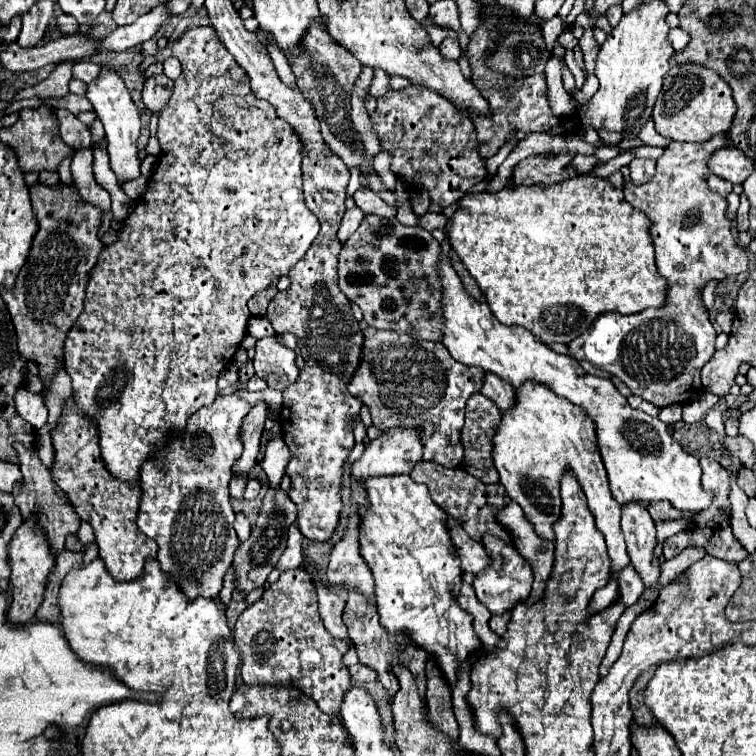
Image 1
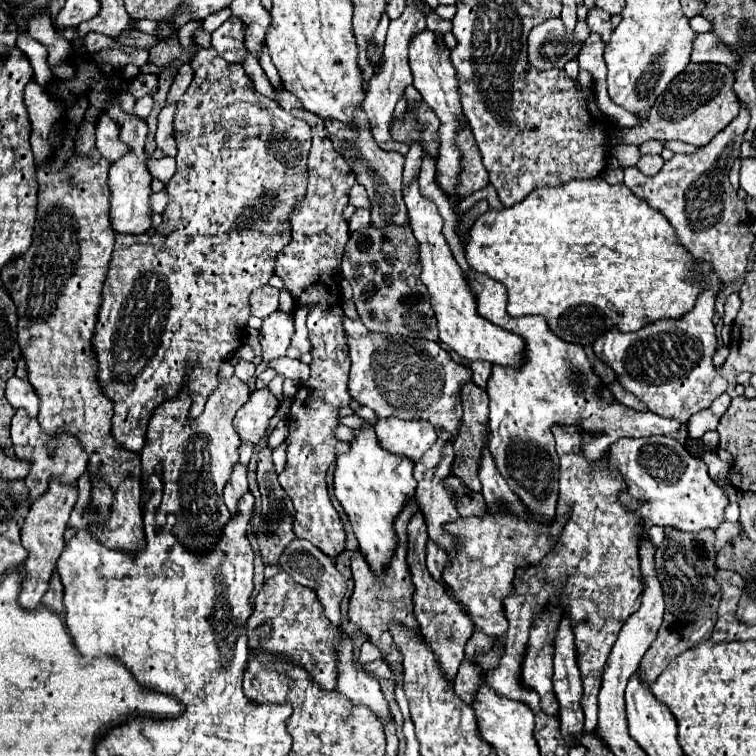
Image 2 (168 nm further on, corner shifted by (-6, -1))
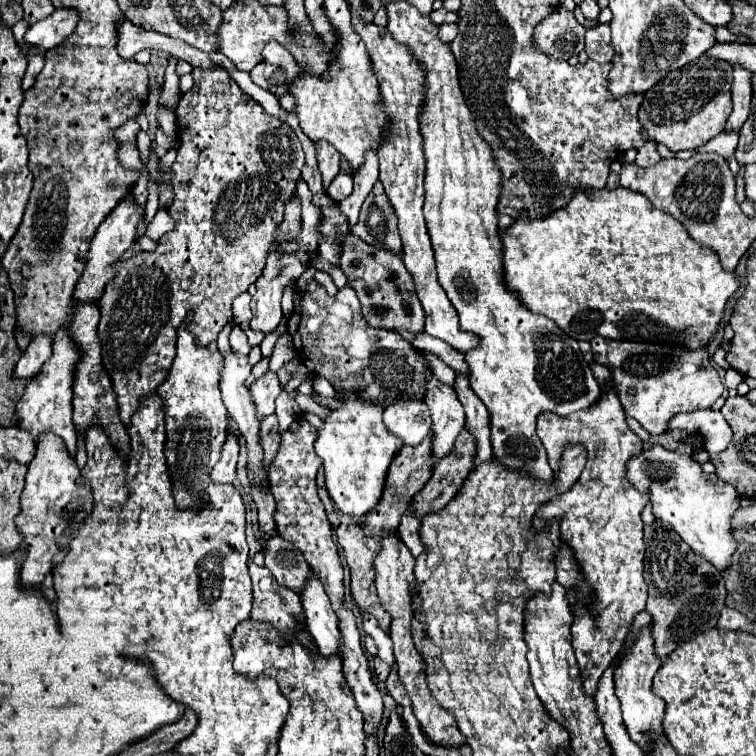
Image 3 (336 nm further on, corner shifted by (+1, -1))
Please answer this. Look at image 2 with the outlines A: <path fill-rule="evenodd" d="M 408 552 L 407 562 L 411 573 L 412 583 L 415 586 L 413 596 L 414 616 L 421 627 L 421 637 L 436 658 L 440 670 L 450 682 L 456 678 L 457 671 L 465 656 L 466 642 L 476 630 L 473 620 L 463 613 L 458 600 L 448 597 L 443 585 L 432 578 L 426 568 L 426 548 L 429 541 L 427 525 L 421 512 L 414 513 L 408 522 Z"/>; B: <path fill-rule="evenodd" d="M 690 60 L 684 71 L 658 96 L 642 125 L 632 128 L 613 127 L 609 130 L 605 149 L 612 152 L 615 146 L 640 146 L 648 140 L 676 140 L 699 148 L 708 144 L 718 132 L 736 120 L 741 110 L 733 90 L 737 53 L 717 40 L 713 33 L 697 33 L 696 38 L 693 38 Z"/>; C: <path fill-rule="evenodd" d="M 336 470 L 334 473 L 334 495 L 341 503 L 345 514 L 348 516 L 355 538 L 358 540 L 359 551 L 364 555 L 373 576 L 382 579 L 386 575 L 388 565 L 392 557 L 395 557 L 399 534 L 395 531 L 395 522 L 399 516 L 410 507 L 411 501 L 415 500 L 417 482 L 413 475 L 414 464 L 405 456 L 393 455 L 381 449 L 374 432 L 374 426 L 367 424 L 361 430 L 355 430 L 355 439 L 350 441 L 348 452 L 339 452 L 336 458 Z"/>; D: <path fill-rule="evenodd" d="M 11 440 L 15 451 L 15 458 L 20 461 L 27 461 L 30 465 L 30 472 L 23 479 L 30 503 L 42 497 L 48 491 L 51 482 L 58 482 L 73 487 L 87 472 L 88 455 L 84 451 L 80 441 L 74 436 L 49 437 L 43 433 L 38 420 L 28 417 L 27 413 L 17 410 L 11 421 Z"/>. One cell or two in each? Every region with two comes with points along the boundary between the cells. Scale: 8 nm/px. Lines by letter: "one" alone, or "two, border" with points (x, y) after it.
A: one
B: two, border (691, 62), (717, 62), (729, 66), (733, 70)
C: one
D: one

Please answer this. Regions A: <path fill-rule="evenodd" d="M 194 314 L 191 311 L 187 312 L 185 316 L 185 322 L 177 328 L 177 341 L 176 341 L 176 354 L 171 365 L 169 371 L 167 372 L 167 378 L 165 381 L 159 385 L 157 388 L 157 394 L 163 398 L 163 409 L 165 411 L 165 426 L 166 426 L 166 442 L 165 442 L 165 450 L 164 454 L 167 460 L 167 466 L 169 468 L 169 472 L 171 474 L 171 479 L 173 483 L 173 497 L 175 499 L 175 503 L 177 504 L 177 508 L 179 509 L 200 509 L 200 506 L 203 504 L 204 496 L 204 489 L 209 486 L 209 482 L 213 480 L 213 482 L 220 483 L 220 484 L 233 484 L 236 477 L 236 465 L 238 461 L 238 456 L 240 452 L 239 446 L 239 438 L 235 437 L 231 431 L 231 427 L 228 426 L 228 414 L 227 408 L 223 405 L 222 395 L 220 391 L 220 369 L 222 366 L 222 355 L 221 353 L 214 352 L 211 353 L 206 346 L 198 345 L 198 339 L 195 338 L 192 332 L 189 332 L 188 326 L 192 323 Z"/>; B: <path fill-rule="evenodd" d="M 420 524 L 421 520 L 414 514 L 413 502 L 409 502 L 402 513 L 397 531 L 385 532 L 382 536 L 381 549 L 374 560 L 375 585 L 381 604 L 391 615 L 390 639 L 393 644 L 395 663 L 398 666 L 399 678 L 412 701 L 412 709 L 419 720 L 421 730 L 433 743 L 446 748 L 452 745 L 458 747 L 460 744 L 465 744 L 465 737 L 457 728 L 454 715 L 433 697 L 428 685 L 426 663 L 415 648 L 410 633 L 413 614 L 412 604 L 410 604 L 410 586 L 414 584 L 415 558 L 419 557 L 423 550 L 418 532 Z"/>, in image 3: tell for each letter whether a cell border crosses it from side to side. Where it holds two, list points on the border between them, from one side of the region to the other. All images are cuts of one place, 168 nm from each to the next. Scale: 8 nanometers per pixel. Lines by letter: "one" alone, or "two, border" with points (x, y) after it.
A: two, border (228, 426), (225, 429), (220, 456), (210, 473), (212, 479)
B: two, border (396, 531), (404, 545), (414, 558)

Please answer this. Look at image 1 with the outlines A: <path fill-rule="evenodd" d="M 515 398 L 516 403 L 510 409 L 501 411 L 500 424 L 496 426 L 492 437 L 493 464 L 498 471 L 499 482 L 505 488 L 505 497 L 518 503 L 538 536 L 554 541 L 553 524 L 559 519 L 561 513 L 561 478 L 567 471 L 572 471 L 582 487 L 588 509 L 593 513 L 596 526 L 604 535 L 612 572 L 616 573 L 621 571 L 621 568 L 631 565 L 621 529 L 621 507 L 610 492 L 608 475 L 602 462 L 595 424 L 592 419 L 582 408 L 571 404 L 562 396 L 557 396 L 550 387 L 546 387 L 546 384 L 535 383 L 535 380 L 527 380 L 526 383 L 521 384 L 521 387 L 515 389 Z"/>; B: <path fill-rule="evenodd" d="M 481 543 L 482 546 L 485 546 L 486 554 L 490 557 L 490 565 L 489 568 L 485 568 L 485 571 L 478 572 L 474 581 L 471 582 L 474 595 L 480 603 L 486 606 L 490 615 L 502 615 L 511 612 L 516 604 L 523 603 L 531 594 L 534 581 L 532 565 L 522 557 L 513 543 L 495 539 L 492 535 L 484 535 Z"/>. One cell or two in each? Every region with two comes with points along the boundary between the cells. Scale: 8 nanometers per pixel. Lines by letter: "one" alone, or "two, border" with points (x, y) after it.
A: one
B: one

